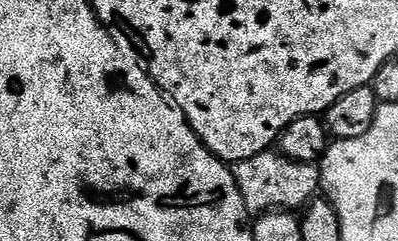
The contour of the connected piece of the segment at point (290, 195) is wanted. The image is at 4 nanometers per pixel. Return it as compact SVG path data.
M278 151L258 153L233 165L235 182L245 199L248 213L252 215L262 215L268 211L302 210L316 196L315 188L319 181L315 178L315 171L315 165L303 165Z

